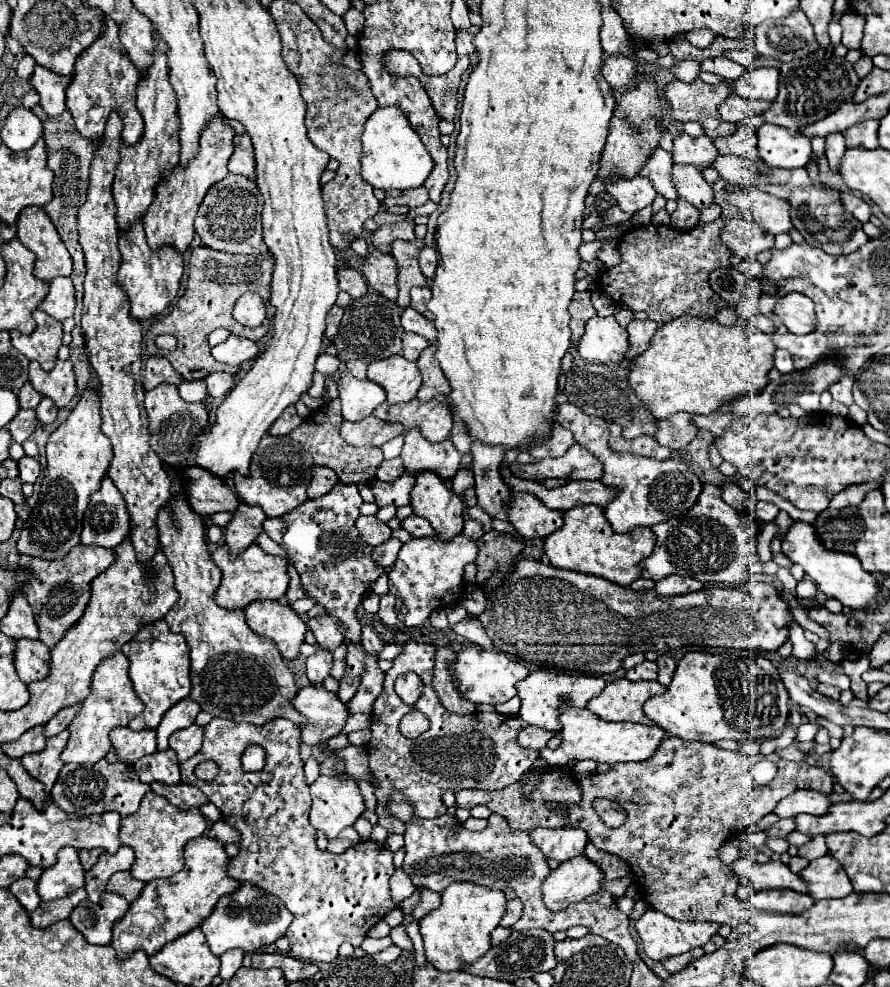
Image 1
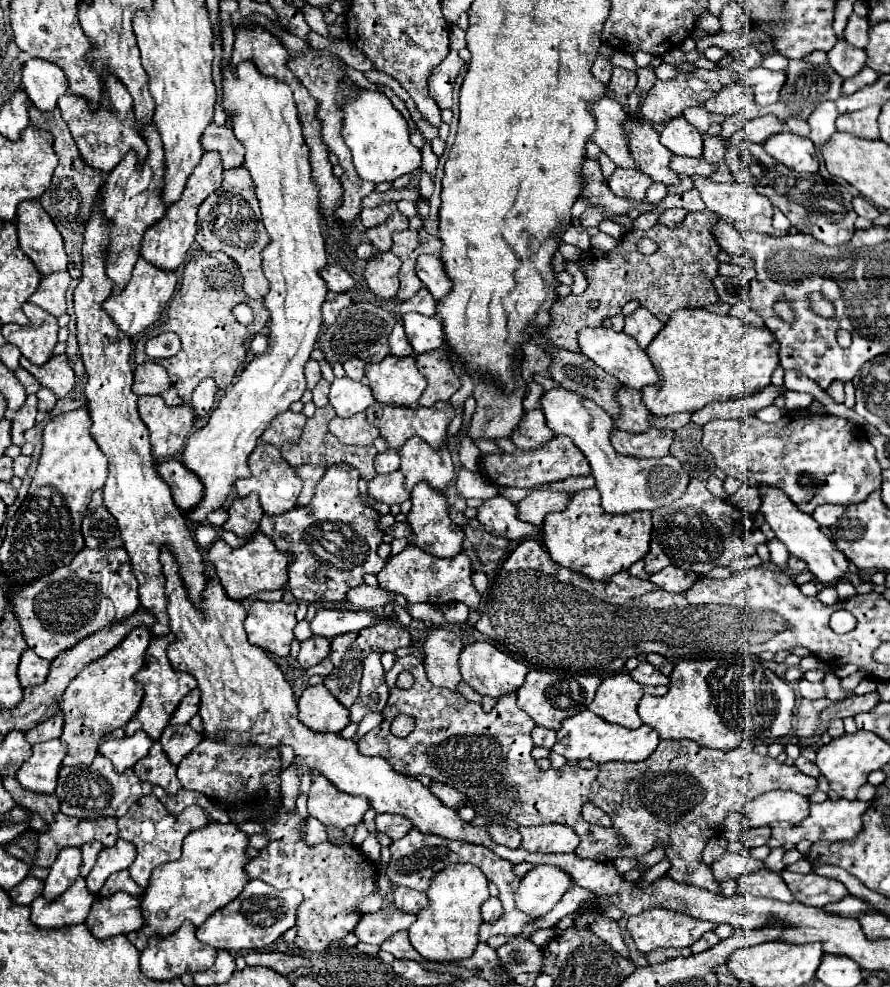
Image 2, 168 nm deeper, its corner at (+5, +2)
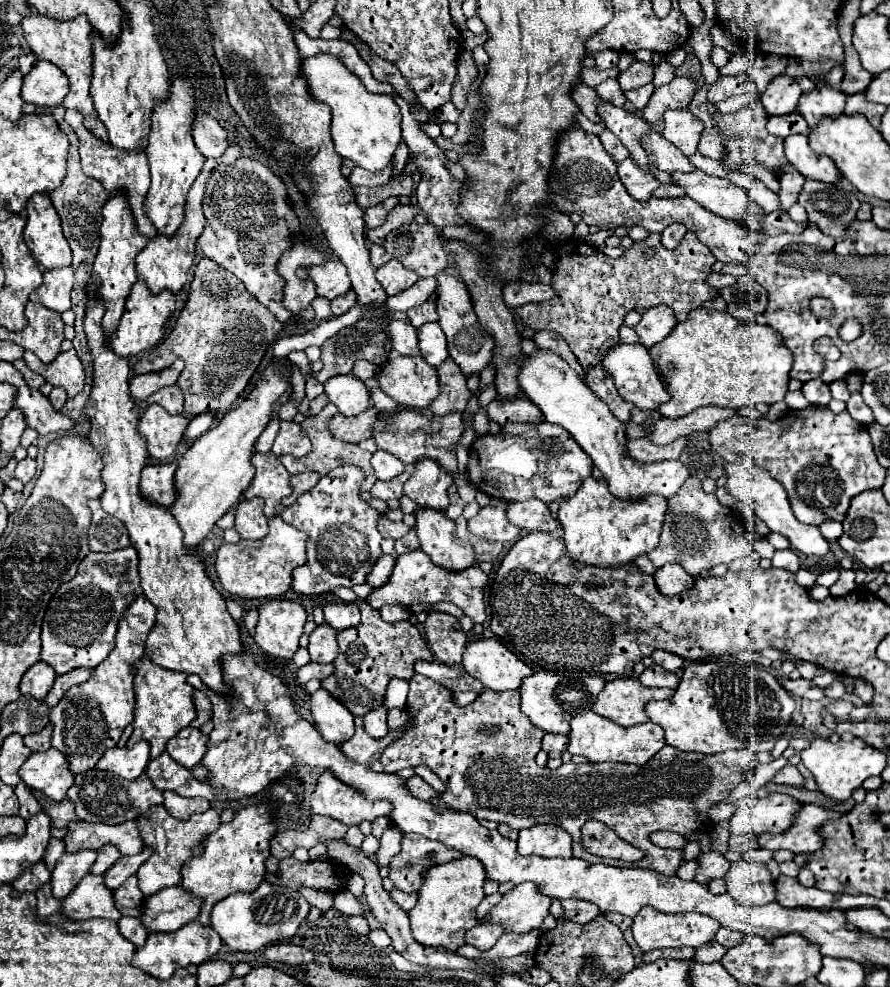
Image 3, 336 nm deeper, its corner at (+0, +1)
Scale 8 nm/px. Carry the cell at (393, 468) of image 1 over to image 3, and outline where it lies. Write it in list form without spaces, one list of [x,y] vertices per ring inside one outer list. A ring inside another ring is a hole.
[[[377,450],[373,454],[371,466],[375,470],[377,480],[393,480],[395,476],[399,476],[405,470],[405,464],[397,456],[393,456],[393,454],[385,452],[385,450]]]

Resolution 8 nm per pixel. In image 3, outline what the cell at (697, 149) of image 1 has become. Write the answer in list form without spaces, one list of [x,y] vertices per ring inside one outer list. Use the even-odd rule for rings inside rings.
[[[667,110],[663,136],[673,142],[685,156],[697,152],[697,142],[703,132],[703,122],[693,116],[689,110]]]

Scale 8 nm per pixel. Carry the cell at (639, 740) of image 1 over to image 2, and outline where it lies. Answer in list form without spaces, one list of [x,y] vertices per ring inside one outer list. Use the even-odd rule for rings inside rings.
[[[582,711],[578,715],[562,721],[562,727],[558,731],[558,739],[556,739],[556,745],[552,747],[552,751],[566,759],[572,759],[572,761],[580,761],[580,759],[592,759],[594,763],[644,761],[646,757],[650,757],[654,753],[658,743],[660,743],[658,733],[648,725],[642,725],[638,729],[626,729],[622,725],[608,723],[590,711]]]

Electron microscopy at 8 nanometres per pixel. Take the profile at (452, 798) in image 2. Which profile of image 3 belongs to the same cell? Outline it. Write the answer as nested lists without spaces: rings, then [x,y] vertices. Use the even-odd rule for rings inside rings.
[[[411,776],[409,780],[405,780],[405,786],[419,800],[431,800],[437,796],[437,792],[421,776]]]

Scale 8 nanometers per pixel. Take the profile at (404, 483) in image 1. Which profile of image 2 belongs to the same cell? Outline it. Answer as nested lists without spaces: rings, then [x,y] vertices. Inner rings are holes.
[[[394,471],[394,473],[386,473],[386,475],[376,475],[368,483],[368,493],[370,493],[370,497],[374,497],[376,501],[382,501],[386,505],[404,503],[406,499],[410,499],[410,493],[404,487],[402,471]]]

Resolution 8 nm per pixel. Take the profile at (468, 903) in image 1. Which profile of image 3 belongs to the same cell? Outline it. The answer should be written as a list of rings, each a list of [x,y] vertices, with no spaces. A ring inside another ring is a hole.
[[[461,856],[451,862],[435,864],[423,874],[423,886],[417,892],[417,904],[407,912],[411,920],[411,934],[423,946],[433,948],[447,948],[455,952],[459,946],[465,944],[463,936],[467,930],[479,924],[475,908],[485,898],[483,894],[485,872],[483,864],[475,858]]]

